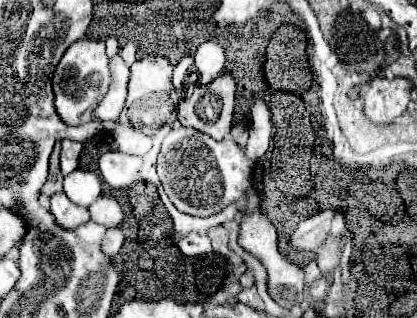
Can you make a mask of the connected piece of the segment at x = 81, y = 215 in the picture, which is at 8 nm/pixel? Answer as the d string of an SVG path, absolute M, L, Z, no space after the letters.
M54 193L50 197L50 211L52 211L56 223L62 225L64 229L76 229L78 225L82 225L90 219L88 209L72 203L64 193Z

